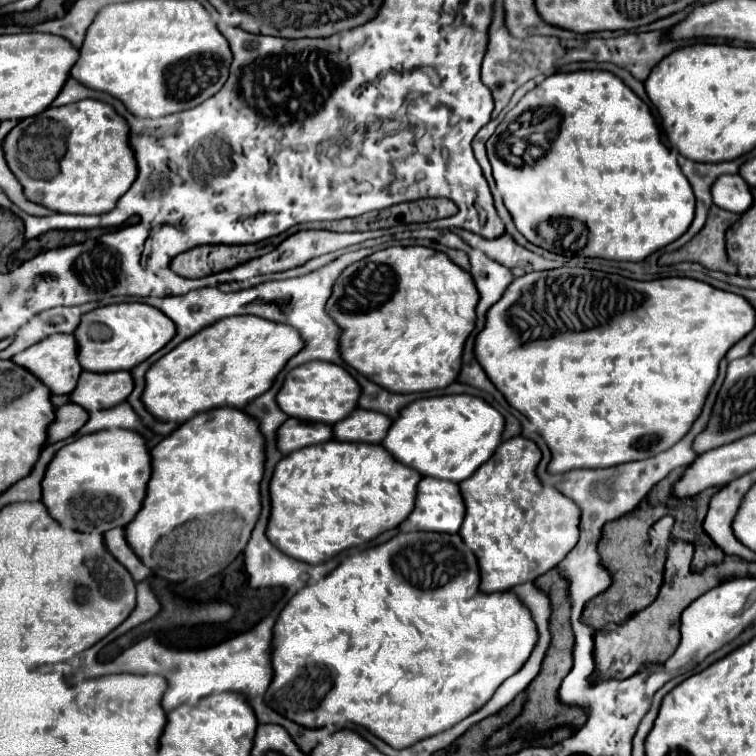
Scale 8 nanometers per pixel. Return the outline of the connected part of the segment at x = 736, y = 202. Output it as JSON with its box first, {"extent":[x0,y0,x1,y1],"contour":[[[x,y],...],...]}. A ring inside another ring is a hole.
{"extent":[711,175,753,213],"contour":[[[739,175],[719,177],[713,183],[711,193],[713,193],[713,203],[731,213],[745,213],[753,203],[749,185]]]}

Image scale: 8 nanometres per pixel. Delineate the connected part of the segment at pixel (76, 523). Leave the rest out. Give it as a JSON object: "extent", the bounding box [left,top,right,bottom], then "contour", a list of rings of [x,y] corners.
{"extent":[41,429,151,533],"contour":[[[105,429],[83,435],[55,453],[41,483],[41,503],[47,507],[47,513],[67,529],[105,533],[113,527],[125,527],[135,517],[135,513],[141,509],[149,477],[151,457],[145,439],[135,431]]]}

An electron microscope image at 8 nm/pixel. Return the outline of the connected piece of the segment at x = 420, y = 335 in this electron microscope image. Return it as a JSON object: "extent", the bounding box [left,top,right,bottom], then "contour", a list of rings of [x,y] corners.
{"extent":[325,247,479,393],"contour":[[[387,247],[383,251],[377,251],[353,265],[349,265],[335,281],[331,297],[325,305],[325,313],[329,313],[329,317],[333,317],[333,321],[337,321],[339,329],[341,329],[341,337],[339,337],[339,349],[341,349],[341,357],[347,365],[351,365],[357,373],[365,375],[369,381],[373,381],[375,385],[391,391],[391,393],[423,393],[423,391],[433,391],[433,389],[443,389],[449,383],[455,381],[455,377],[459,375],[459,367],[461,367],[461,353],[463,353],[463,343],[467,339],[467,335],[473,331],[475,327],[475,305],[479,301],[479,291],[471,279],[471,275],[463,269],[459,269],[445,253],[427,249],[427,247]]]}

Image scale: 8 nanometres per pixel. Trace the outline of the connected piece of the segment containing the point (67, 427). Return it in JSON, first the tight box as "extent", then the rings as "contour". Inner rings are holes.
{"extent":[45,403,89,445],"contour":[[[67,403],[67,405],[59,407],[57,417],[49,425],[49,437],[47,437],[45,445],[51,445],[51,443],[57,443],[57,441],[63,441],[63,439],[71,437],[73,433],[77,433],[83,427],[83,423],[87,419],[89,419],[87,411],[81,409],[79,405]]]}

